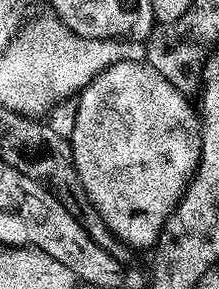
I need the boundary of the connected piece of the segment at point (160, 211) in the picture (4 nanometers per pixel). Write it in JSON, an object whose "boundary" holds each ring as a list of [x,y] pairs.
{"boundary":[[[120,61],[120,65],[112,65],[108,69],[104,69],[104,73],[100,73],[80,92],[77,100],[76,129],[72,129],[69,140],[74,168],[80,177],[83,189],[86,190],[86,196],[90,198],[90,203],[100,213],[100,217],[106,222],[111,233],[121,243],[126,244],[127,248],[153,248],[154,244],[158,242],[158,235],[162,232],[164,221],[174,211],[178,198],[186,192],[186,186],[190,184],[190,178],[194,176],[194,171],[198,168],[200,161],[200,141],[202,140],[200,119],[195,108],[194,111],[190,108],[191,100],[187,96],[181,95],[172,85],[168,85],[168,81],[164,81],[164,77],[160,77],[160,73],[156,73],[156,69],[152,69],[149,63],[133,63],[132,61]]]}

